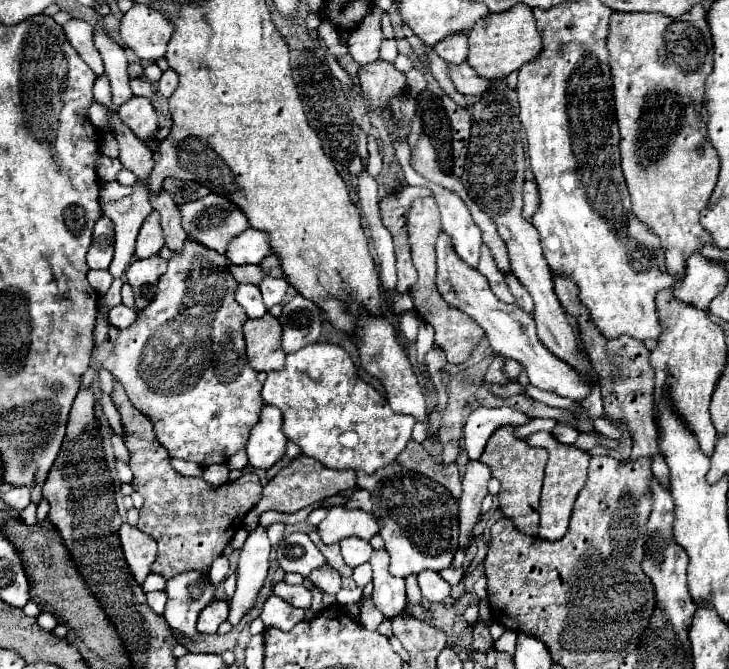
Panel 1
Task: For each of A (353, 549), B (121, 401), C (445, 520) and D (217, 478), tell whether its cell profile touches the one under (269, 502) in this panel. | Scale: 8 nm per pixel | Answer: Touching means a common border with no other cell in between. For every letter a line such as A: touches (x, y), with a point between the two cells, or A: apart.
A: apart
B: touches (255, 505)
C: touches (355, 478)
D: apart

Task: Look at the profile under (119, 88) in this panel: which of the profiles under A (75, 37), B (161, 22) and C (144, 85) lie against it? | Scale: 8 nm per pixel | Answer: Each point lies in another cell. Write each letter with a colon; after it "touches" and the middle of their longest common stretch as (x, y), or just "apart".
A: touches (97, 50)
B: touches (122, 44)
C: touches (130, 87)

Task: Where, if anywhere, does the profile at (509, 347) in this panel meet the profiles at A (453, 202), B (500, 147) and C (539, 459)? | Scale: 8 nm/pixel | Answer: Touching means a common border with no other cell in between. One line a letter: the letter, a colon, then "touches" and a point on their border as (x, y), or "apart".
A: touches (456, 252)
B: touches (553, 353)
C: apart

